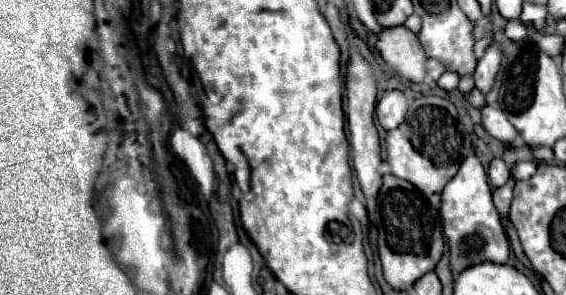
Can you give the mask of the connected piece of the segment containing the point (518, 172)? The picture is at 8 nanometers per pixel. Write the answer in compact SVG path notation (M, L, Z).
M520 161L520 163L514 163L510 167L510 171L512 171L512 177L516 181L524 181L524 179L530 179L536 173L536 163L532 163L532 161Z

